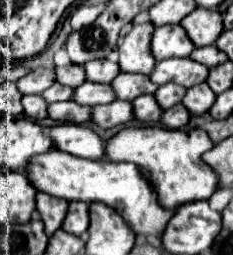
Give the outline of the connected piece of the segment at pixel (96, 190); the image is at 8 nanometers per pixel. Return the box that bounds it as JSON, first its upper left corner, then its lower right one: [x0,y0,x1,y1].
[26,149,172,237]

